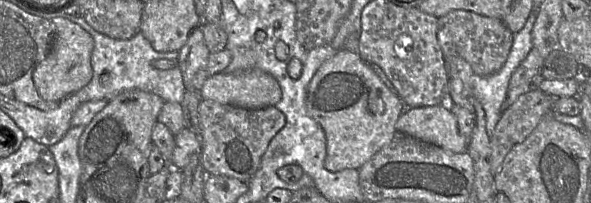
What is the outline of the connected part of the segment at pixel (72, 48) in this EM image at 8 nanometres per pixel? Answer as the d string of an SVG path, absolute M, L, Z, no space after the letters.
M55 17L51 21L55 26L55 40L47 57L35 68L33 82L43 99L60 102L90 82L93 76L91 54L94 40L80 25L68 19Z

